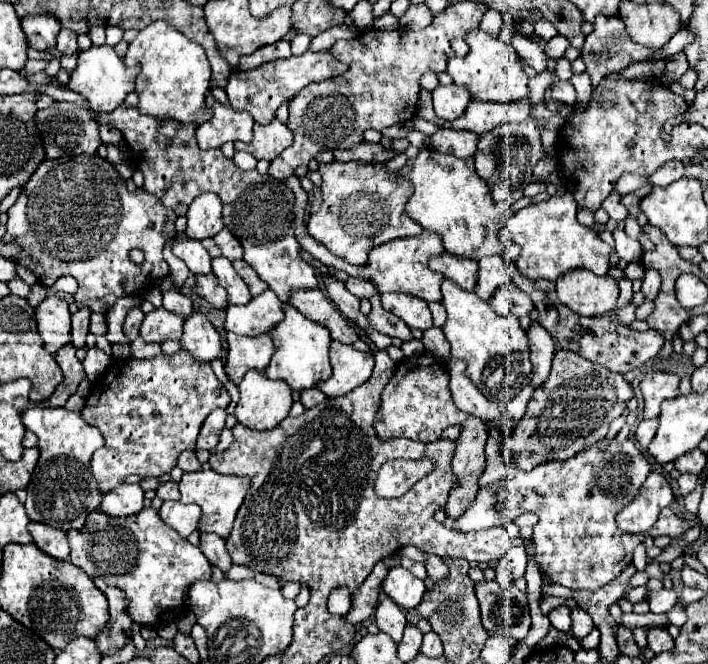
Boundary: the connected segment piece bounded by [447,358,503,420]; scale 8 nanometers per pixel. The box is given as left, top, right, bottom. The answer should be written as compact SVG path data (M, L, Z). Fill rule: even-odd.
M449 358L447 372L451 376L449 386L451 386L453 402L457 404L457 408L461 408L463 412L469 412L473 416L477 414L477 418L481 418L481 420L503 418L503 408L495 400L487 400L477 390L477 386L473 386L473 382L467 378L465 362L461 362L457 358Z

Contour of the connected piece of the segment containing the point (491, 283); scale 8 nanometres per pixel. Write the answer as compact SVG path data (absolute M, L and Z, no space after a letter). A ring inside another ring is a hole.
M501 254L481 258L475 294L487 300L495 292L495 288L503 286L511 278L511 272L513 272L513 264L509 264Z

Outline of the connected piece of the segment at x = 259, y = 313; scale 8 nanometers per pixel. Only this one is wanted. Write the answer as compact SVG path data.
M265 290L263 294L251 298L243 306L229 306L225 330L245 336L257 336L275 328L285 316L283 312L285 302L273 294L273 290Z

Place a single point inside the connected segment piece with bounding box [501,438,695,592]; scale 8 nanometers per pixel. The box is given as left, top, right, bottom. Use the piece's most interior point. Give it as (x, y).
(578, 543)

